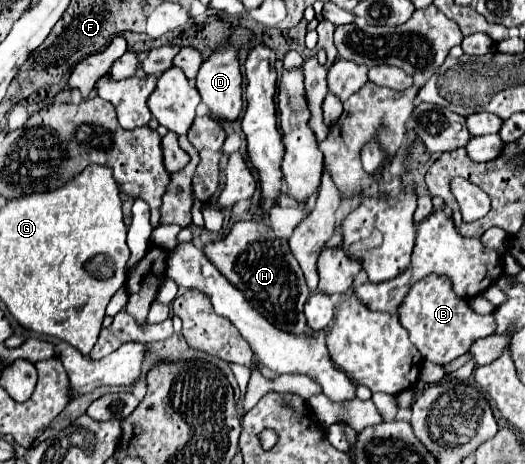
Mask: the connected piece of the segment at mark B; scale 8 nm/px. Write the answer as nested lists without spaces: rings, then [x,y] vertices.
[[[427,275],[427,279],[411,285],[403,303],[399,305],[397,315],[399,323],[409,331],[409,339],[419,349],[423,359],[441,365],[465,355],[473,341],[495,333],[493,313],[475,313],[465,299],[459,299],[455,291],[451,291],[451,281],[443,275]]]

